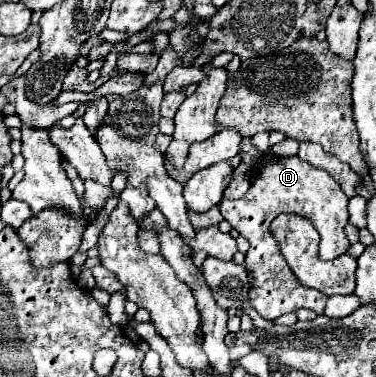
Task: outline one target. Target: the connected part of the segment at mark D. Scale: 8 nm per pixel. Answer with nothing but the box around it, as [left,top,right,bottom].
[220,155,350,319]

